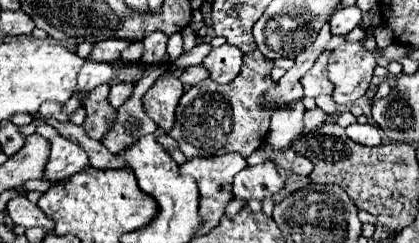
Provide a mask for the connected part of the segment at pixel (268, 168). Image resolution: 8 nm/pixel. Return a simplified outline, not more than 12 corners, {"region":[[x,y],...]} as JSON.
{"region":[[274,162],[246,166],[232,194],[244,204],[272,198],[286,184]]}

